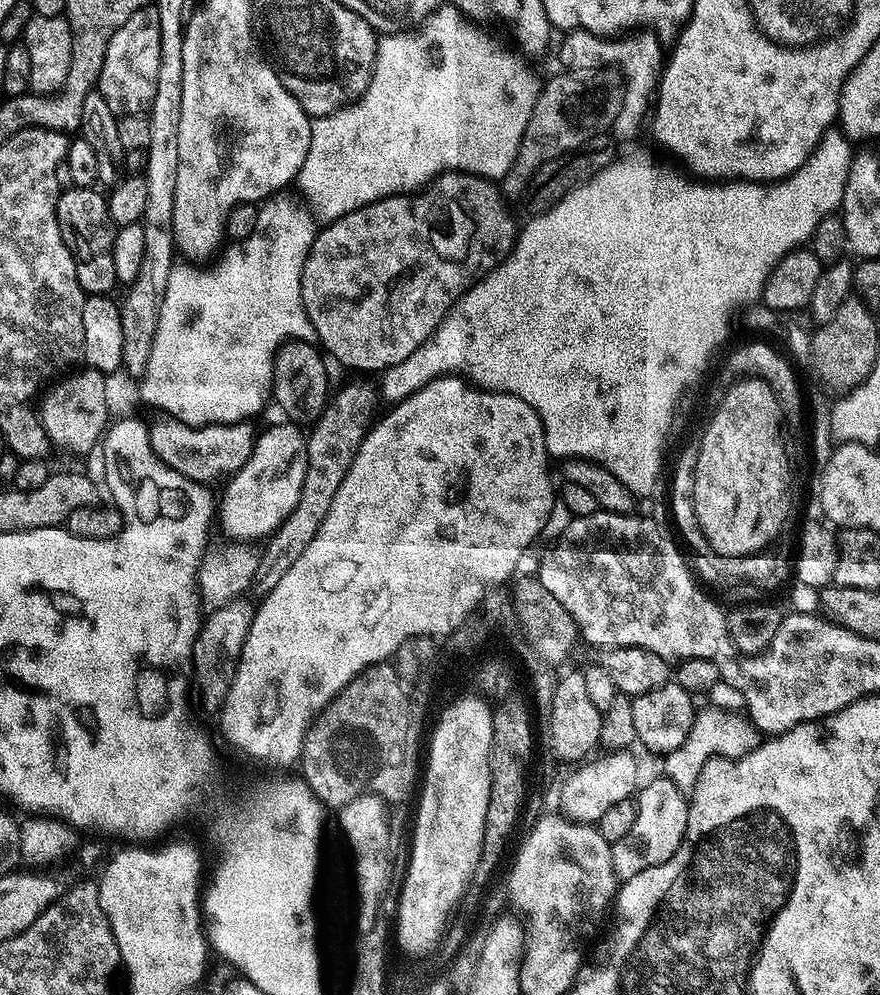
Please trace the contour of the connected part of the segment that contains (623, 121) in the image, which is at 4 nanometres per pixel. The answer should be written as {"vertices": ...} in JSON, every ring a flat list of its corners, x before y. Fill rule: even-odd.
{"vertices":[[582,27,574,28,563,33,564,41,560,44,560,60,565,69,598,68,601,66,617,66,624,74,624,105,620,117,614,125,614,136,623,142,635,134,640,122,645,121,650,110,650,101,658,86,662,71,662,41,651,30,636,30,619,38,600,36,597,32,588,32]]}

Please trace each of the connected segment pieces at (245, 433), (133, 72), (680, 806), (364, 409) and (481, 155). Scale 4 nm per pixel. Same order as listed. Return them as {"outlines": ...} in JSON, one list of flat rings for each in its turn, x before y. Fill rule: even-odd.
{"outlines":[[[160,418,149,429,152,449,178,474,205,486,212,486,215,480,223,481,237,473,253,454,258,430,249,421,236,424,205,424,197,426,184,424,181,420]],[[155,6,139,8,110,38,106,62,102,66,98,91,104,95,110,110,117,117,139,116,147,113,154,102,154,89,158,87,158,58,162,54,162,38]],[[667,778,652,780,639,789,634,800,636,817,630,826,630,834,612,845,612,861,617,877,621,881,634,878,634,874,642,874,642,870,650,870,650,866,658,866,669,860,684,841,688,825,688,805,685,793]],[[368,378,356,379,360,380,352,380,331,393,324,412,307,433,308,465,301,497,293,512,267,538,264,553,259,553,250,589,251,595,256,595,256,598,268,596,286,575,286,570,298,562,302,550,314,542,314,534,318,534,322,522,326,522,326,514,330,514,330,506,334,503,334,494,338,494,338,486,342,486,346,470,350,470,350,462,354,462,354,454,358,454,358,446,362,446,365,431,372,427,381,411,382,396,377,385,375,388]],[[441,6,420,25,418,30,405,34,384,34,379,37,372,81,366,91,360,95,360,99,355,104,331,112,328,116,318,116,312,120,310,150,306,150,306,162,302,162,302,170,298,177,298,185,300,184,305,198,312,207,324,208,328,218,344,216,348,212,358,210,387,196,411,194,434,180,441,172,469,172,493,182,504,177,518,154,518,146,522,142,526,122,536,105,536,97,540,95,541,85,528,77,527,72,510,53,496,52,491,42,479,30,481,31,479,27,461,16,457,8]]]}

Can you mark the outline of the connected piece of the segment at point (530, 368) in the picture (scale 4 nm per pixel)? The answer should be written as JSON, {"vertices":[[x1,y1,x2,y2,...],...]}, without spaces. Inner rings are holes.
{"vertices":[[833,126,826,129,816,151,797,172,790,174,785,180,769,184,741,180,690,184,652,160,613,160,610,166,594,174,583,186,570,190,570,194,566,194,566,198,559,200,550,210,533,215,532,221,525,228,523,225,519,229,512,253,493,272,488,272,481,280,476,281,453,304,432,337,422,346,418,346,418,350,414,350,410,358,402,358,402,362,384,369,383,399,388,402,402,401,422,386,426,386,426,382,449,374,459,374,476,387,487,388,490,392,514,394,538,414,544,427,544,441,549,457,564,456,563,458,585,459,601,464,606,470,610,470,610,474,614,474,614,478,618,478,618,482,622,482,635,494,640,488,640,440,644,440,644,436,620,436,620,404,544,404,544,400,632,400,632,396,644,396,644,388,648,388,648,384,644,384,640,376,686,376,686,370,690,370,690,362,694,362,694,336,700,336,702,306,720,306,722,286,764,285,765,278,772,273,774,266,785,254,807,245,818,222,839,209,853,155,853,141,849,140,839,127],[488,316,524,316,524,321,521,324,488,324]]}

